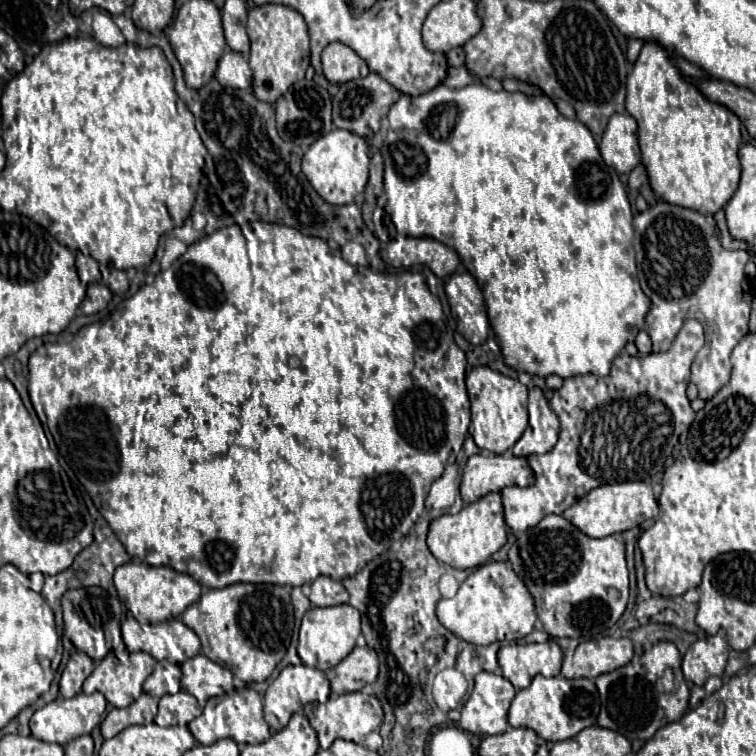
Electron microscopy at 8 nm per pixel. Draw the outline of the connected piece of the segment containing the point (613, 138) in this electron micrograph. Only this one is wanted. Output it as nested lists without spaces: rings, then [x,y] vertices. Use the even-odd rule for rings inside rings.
[[[613,114],[601,138],[601,154],[605,164],[617,172],[629,174],[641,164],[641,150],[637,142],[637,122],[629,114]]]

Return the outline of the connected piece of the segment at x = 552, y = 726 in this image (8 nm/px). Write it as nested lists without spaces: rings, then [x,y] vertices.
[[[535,676],[531,686],[519,690],[509,708],[509,724],[513,728],[525,726],[533,728],[547,742],[561,742],[573,738],[581,730],[593,726],[599,716],[599,692],[593,680],[577,678],[569,680],[565,676]]]

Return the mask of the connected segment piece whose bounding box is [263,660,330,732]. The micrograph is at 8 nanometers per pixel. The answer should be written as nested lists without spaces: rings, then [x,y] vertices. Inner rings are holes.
[[[303,660],[299,666],[287,666],[281,670],[281,674],[269,684],[265,696],[263,696],[263,712],[265,712],[265,721],[272,732],[277,732],[285,728],[285,724],[289,722],[289,718],[308,703],[324,704],[330,695],[330,684],[325,676],[326,670],[321,668],[313,668],[309,664],[303,664]]]

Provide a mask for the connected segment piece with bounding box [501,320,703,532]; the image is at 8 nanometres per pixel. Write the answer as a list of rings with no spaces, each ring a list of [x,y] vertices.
[[[687,320],[687,322],[683,324],[683,328],[679,330],[679,334],[675,336],[675,340],[673,340],[673,344],[671,344],[671,348],[669,348],[667,352],[651,352],[651,354],[647,354],[647,356],[621,354],[621,356],[617,356],[617,358],[613,360],[611,374],[605,376],[605,378],[595,376],[595,374],[581,374],[581,376],[565,378],[563,386],[561,386],[559,390],[555,390],[555,394],[553,394],[553,398],[551,398],[551,408],[553,408],[553,412],[555,412],[555,414],[559,416],[559,420],[561,420],[559,442],[555,444],[555,448],[553,448],[551,452],[541,454],[541,456],[533,454],[533,456],[527,458],[527,460],[529,460],[529,466],[531,466],[533,472],[535,472],[535,484],[527,486],[527,488],[507,486],[507,488],[501,490],[503,508],[505,508],[505,524],[507,524],[513,532],[517,532],[517,530],[527,530],[527,528],[537,526],[537,524],[541,522],[541,518],[545,518],[547,514],[563,514],[569,506],[573,506],[575,502],[579,502],[589,490],[601,486],[603,482],[605,482],[605,484],[617,484],[617,482],[627,482],[627,480],[647,480],[647,478],[653,478],[653,480],[655,480],[657,476],[661,476],[661,472],[665,470],[665,460],[673,454],[673,448],[675,448],[675,444],[677,444],[677,440],[679,440],[679,436],[681,436],[681,432],[691,426],[693,416],[695,416],[695,412],[693,412],[693,408],[691,408],[691,404],[689,404],[689,400],[687,400],[685,390],[687,390],[687,384],[689,384],[689,366],[691,366],[691,362],[693,362],[693,356],[701,350],[701,346],[703,346],[703,328],[701,328],[701,324],[699,324],[697,320]]]

